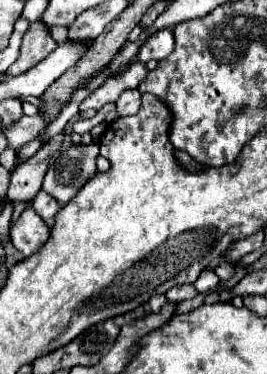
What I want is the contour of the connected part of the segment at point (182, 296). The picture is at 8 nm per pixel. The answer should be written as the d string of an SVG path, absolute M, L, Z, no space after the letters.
M191 284L176 285L171 288L167 293L166 297L168 300L174 300L179 303L181 300L187 300L195 297L198 294L197 290Z

